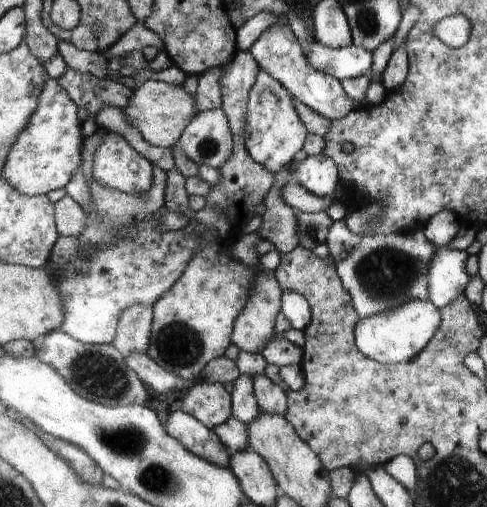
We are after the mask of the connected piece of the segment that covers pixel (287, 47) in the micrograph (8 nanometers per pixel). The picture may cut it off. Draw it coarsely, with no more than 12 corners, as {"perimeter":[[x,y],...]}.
{"perimeter":[[288,23],[264,31],[248,52],[331,122],[354,109],[341,82],[304,59]]}

